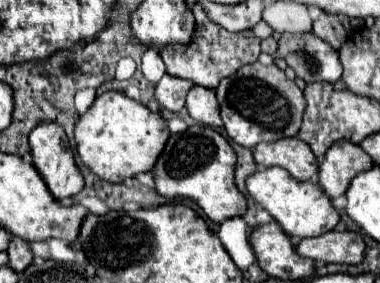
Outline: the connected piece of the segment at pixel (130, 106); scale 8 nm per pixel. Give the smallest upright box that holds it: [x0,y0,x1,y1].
[75,92,169,182]

